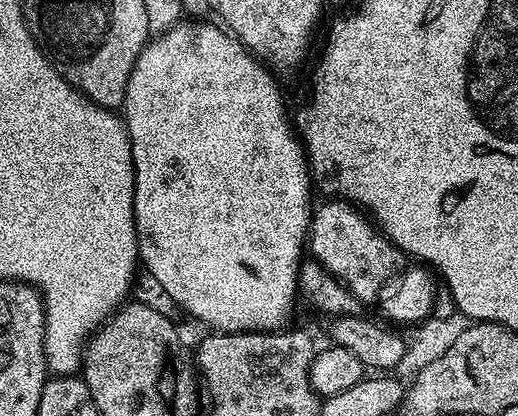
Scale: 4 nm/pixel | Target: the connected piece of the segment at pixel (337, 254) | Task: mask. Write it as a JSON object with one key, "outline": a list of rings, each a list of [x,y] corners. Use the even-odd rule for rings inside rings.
{"outline":[[[352,202],[325,203],[312,212],[307,251],[363,305],[376,304],[380,290],[406,266],[407,256]],[[357,210],[357,211],[356,211]],[[365,214],[365,215],[364,215]]]}

